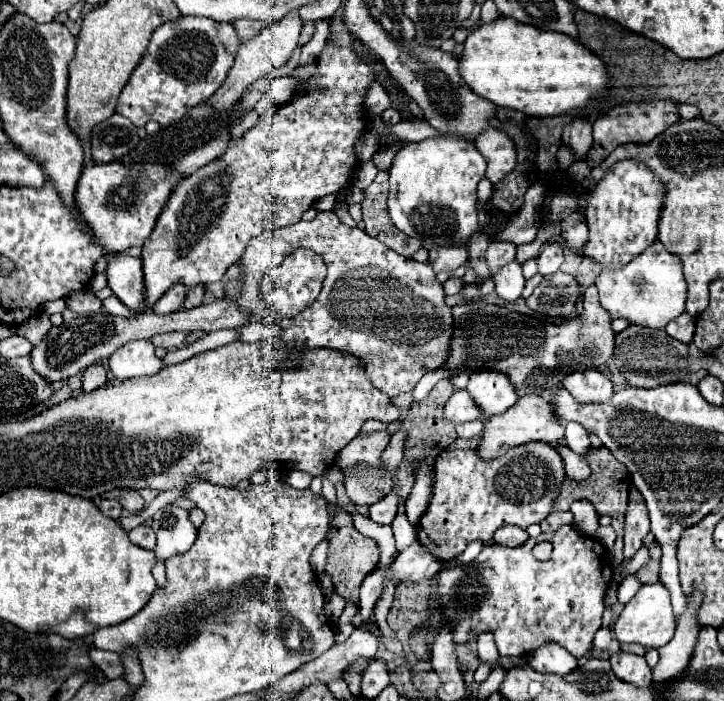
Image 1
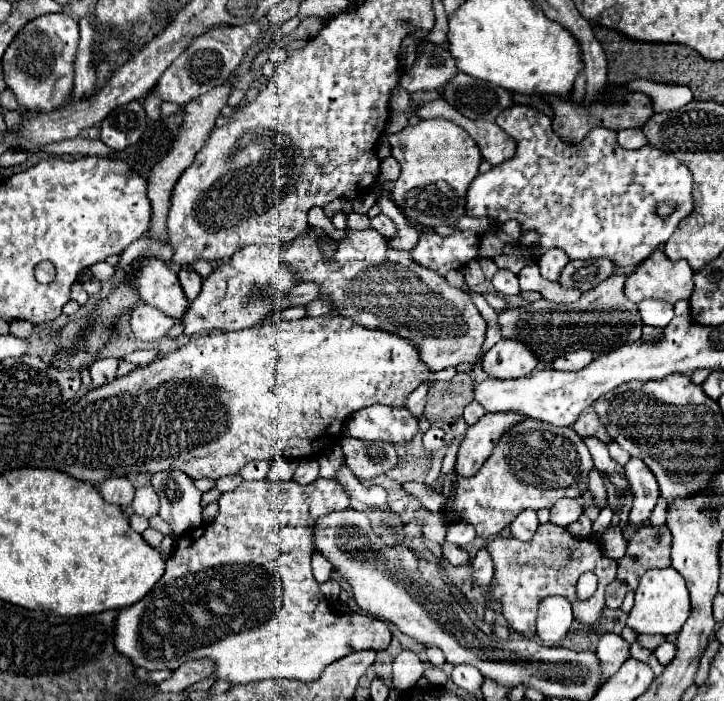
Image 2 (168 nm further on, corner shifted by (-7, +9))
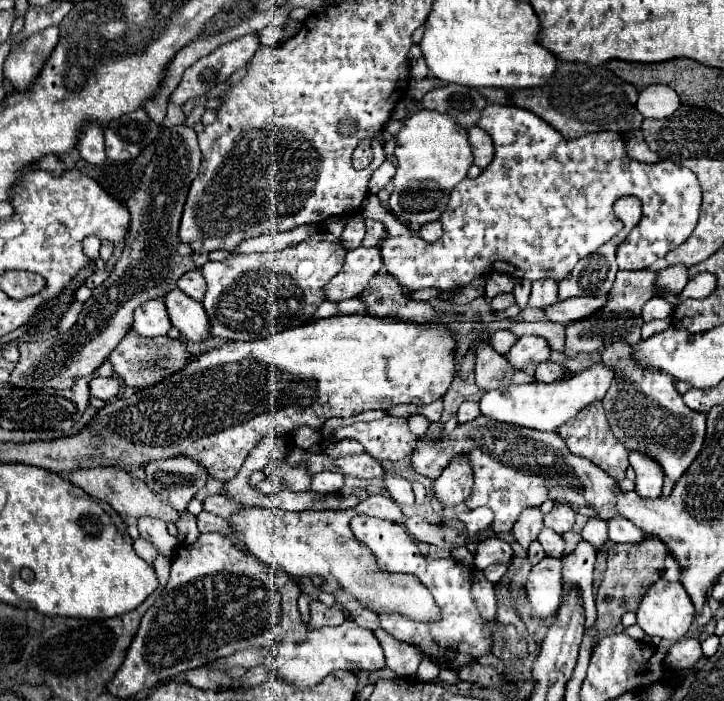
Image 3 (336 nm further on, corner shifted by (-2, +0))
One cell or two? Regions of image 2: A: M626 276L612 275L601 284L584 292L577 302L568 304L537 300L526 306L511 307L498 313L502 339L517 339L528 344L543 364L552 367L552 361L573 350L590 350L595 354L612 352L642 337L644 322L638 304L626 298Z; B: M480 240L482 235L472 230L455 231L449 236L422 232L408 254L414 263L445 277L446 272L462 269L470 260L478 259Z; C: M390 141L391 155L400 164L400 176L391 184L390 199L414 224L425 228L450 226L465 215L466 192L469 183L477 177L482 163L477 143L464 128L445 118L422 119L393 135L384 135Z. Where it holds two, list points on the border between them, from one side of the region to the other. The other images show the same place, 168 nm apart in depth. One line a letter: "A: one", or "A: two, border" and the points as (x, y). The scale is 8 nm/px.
A: one
B: one
C: one

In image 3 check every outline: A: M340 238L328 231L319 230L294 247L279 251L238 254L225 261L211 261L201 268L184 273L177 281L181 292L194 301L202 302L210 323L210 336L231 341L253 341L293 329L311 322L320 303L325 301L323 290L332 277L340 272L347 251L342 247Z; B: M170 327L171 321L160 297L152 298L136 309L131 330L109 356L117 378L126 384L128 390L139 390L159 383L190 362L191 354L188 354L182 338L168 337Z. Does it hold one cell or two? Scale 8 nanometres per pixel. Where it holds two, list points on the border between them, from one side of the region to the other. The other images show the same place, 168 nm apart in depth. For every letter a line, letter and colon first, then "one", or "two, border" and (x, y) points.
A: two, border (199, 268), (199, 272), (205, 282), (205, 291), (201, 301)
B: two, border (130, 330), (148, 337), (164, 334), (167, 336)

